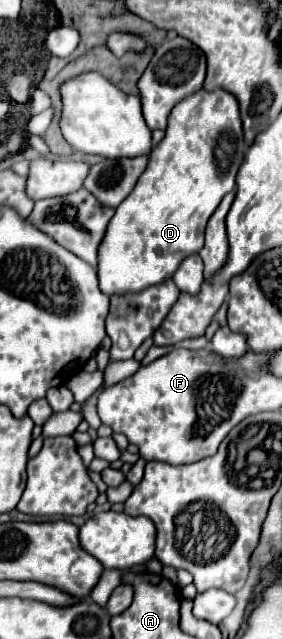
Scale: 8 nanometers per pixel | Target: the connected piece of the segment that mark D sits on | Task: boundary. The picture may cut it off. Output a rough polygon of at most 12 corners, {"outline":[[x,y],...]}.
{"outline":[[200,90],[98,250],[106,296],[174,276],[236,188],[238,102]]}

